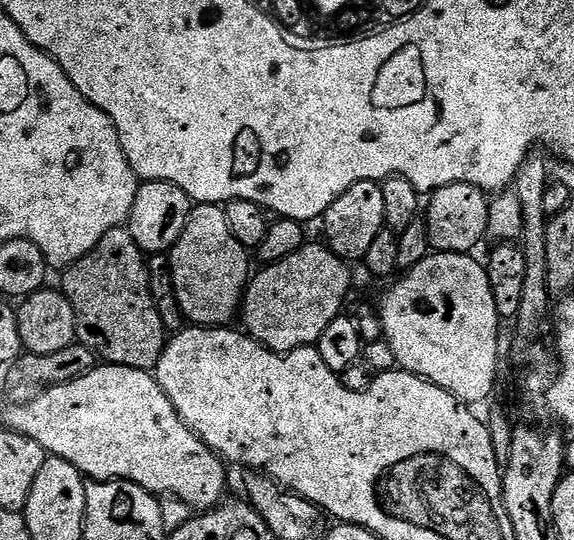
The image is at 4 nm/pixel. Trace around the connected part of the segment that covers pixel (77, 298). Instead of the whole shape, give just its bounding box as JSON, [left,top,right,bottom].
[61,226,169,370]

